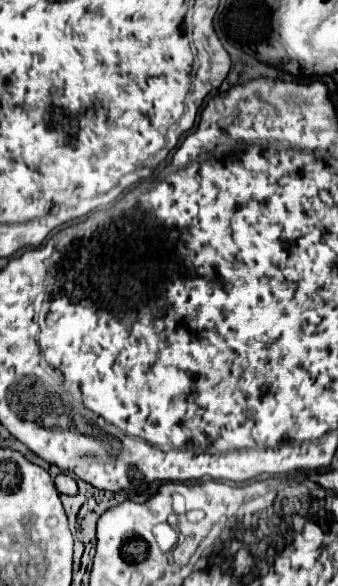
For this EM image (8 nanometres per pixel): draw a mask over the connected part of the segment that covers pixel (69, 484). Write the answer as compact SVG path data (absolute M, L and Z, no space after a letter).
M59 474L57 478L55 478L55 486L57 486L57 490L61 492L61 494L77 494L77 482L75 482L75 478L71 478L69 474Z

